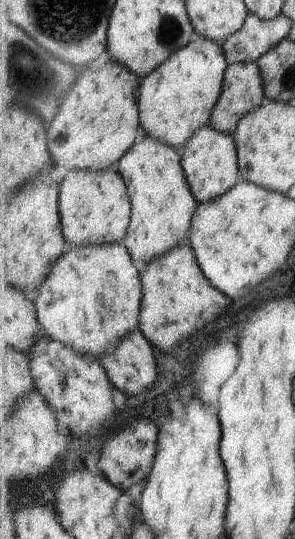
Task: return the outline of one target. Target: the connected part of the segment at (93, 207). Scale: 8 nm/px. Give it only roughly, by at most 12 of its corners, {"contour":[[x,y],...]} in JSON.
{"contour":[[69,170],[60,217],[72,246],[122,243],[130,197],[116,171]]}

